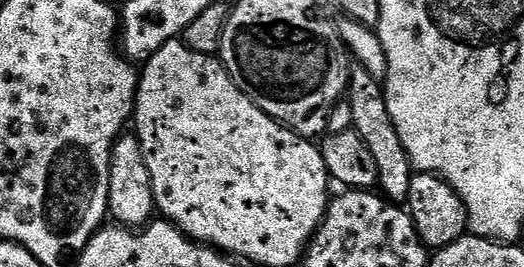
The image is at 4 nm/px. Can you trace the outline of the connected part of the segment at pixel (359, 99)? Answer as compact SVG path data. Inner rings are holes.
M357 70L352 73L351 83L347 89L347 99L353 115L352 131L357 132L359 138L363 138L363 142L367 142L367 150L371 150L371 158L375 158L380 191L390 201L408 201L411 178L415 175L415 169L403 146L403 138L399 138L399 130L395 130L395 122L391 122L384 87L372 76Z

